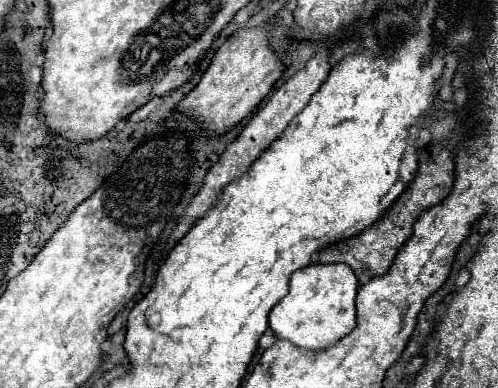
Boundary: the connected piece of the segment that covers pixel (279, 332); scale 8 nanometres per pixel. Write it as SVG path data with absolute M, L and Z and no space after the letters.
M317 263L309 265L305 269L299 269L291 275L291 287L289 293L271 309L269 313L269 327L279 339L287 339L299 347L305 349L325 349L333 343L337 343L341 337L345 337L355 327L355 297L357 297L357 277L347 267L347 263Z

